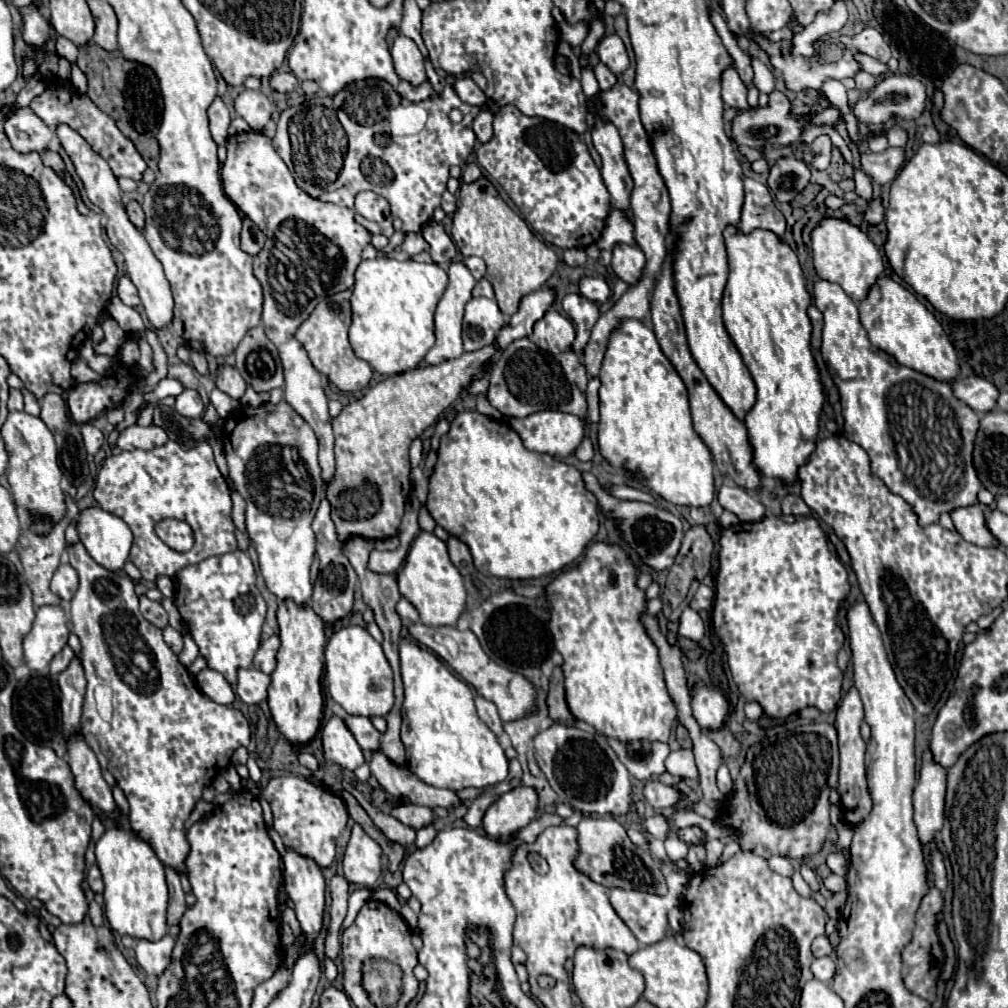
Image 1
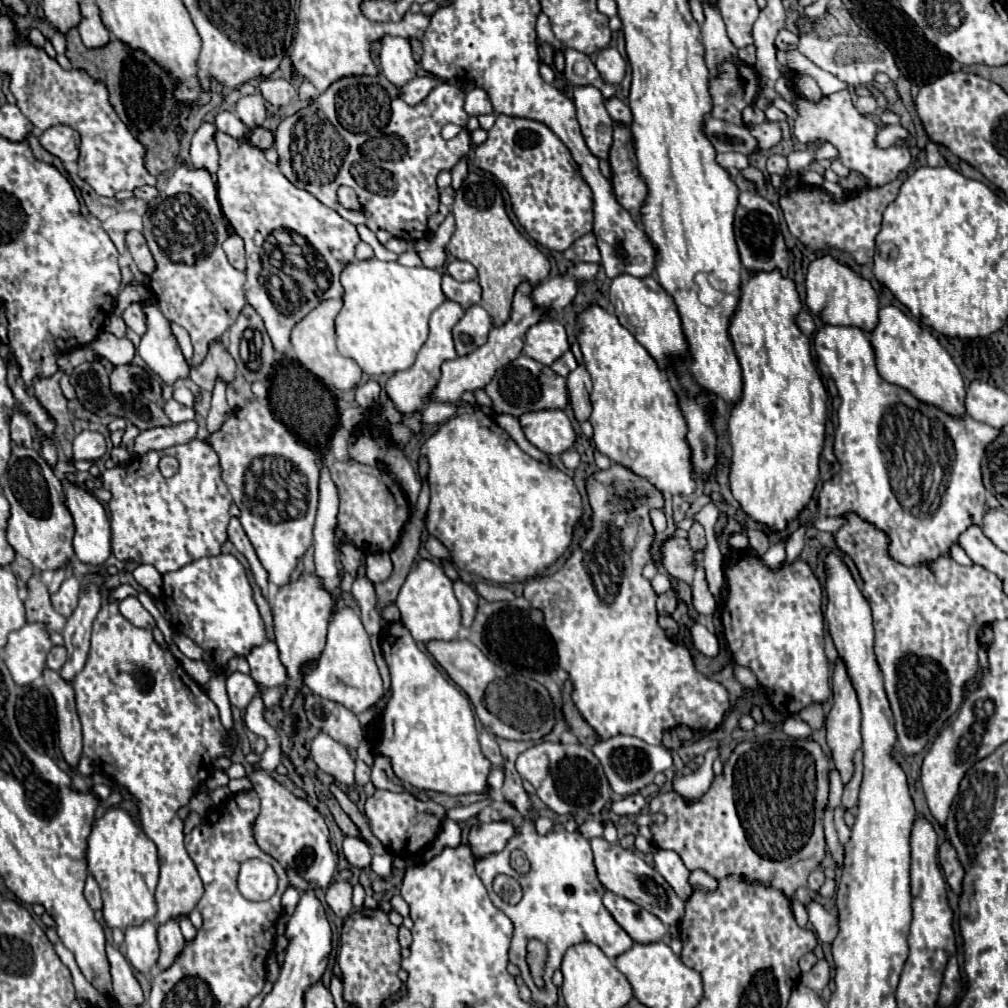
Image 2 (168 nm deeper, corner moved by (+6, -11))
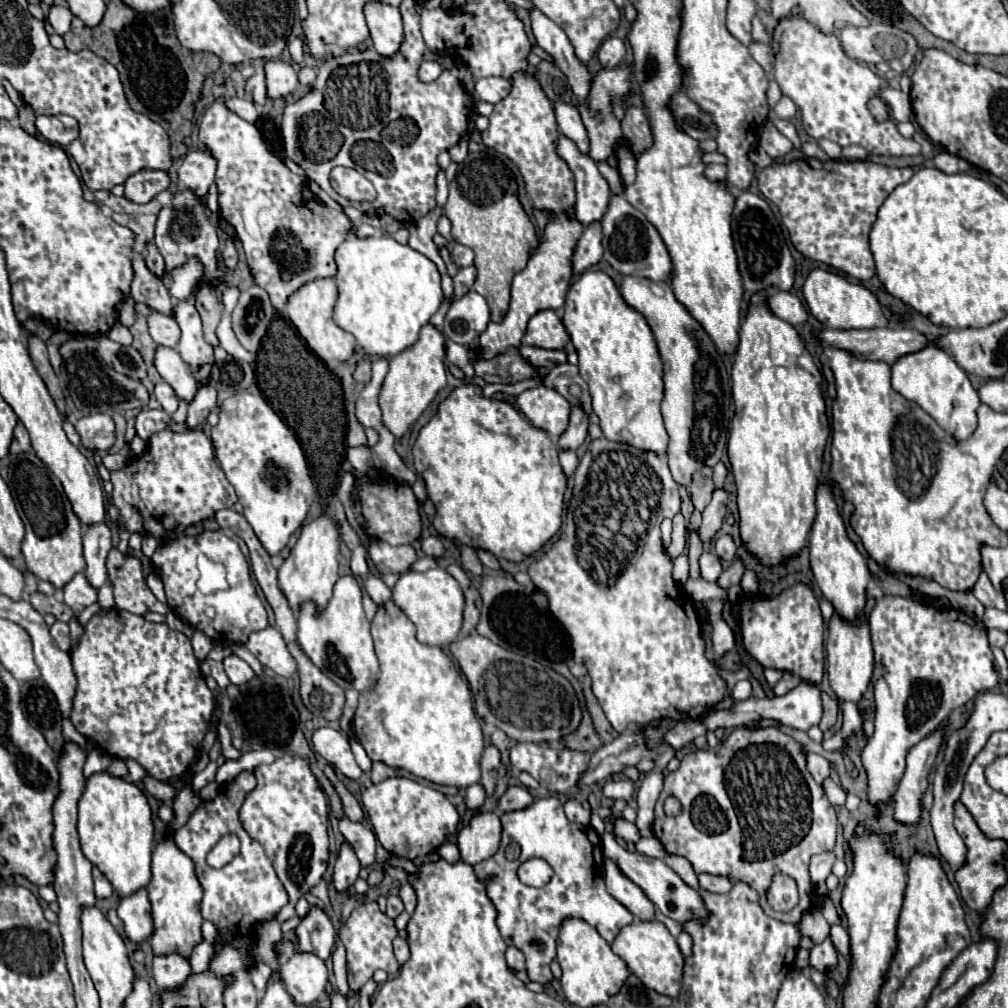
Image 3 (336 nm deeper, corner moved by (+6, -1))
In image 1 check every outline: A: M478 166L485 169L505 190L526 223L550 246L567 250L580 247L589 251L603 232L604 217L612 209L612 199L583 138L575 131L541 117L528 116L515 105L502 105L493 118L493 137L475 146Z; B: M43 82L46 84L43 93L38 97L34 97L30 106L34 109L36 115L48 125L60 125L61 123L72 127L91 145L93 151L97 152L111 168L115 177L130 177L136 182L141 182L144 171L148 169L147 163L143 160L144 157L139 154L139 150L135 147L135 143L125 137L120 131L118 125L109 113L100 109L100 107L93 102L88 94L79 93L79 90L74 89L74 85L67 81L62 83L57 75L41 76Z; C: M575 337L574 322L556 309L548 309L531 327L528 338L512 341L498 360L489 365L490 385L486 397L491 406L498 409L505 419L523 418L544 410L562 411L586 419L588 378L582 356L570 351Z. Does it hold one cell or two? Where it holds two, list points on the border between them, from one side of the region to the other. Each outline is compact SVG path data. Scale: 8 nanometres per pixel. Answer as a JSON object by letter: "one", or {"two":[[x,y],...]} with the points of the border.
{"A":"one","B":"one","C":{"two":[[529,337],[539,347],[548,352],[558,353],[569,350]]}}

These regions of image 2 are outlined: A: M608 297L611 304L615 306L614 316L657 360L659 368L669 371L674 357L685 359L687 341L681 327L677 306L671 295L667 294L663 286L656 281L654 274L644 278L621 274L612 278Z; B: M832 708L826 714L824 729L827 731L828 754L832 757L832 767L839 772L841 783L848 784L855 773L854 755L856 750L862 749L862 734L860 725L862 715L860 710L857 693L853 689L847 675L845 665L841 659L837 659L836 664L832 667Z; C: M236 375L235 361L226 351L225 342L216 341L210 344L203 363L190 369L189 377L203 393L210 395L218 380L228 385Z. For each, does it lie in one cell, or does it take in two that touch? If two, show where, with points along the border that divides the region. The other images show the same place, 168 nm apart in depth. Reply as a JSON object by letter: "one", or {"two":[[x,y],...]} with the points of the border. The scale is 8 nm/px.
{"A":"one","B":"one","C":"one"}

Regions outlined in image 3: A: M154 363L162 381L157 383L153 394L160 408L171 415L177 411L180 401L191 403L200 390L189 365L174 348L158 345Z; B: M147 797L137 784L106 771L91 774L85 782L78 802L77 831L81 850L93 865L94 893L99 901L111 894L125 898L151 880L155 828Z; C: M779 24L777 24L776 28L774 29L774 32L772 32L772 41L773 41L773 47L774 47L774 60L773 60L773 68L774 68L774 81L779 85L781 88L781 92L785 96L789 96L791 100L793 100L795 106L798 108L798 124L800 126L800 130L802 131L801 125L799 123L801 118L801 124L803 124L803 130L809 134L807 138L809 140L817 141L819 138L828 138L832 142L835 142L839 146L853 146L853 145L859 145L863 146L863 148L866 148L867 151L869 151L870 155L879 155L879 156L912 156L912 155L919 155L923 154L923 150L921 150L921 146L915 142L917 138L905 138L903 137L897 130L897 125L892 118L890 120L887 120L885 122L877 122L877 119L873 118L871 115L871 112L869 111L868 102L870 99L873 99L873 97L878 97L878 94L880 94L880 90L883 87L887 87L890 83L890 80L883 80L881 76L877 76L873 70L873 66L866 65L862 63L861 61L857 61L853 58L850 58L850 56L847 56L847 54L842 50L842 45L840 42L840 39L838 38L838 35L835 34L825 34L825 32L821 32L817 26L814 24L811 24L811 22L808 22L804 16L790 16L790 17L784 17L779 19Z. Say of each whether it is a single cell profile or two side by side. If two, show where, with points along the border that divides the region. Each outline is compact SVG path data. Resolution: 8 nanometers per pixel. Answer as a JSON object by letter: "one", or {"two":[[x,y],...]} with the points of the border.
{"A":{"two":[[162,381],[174,391],[180,400]]},"B":{"two":[[93,866],[108,879],[115,895]]},"C":"one"}

